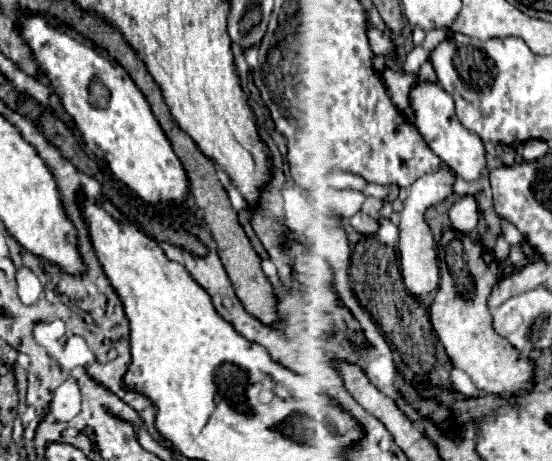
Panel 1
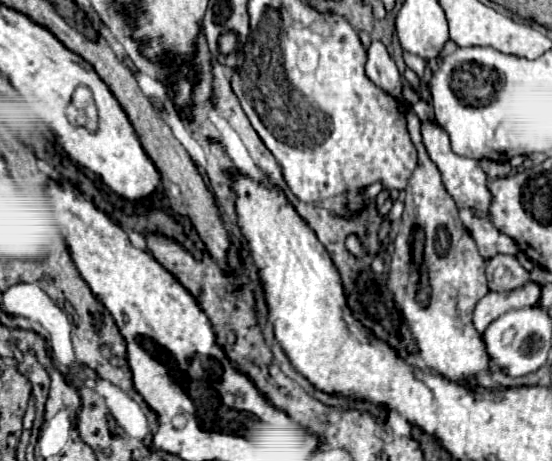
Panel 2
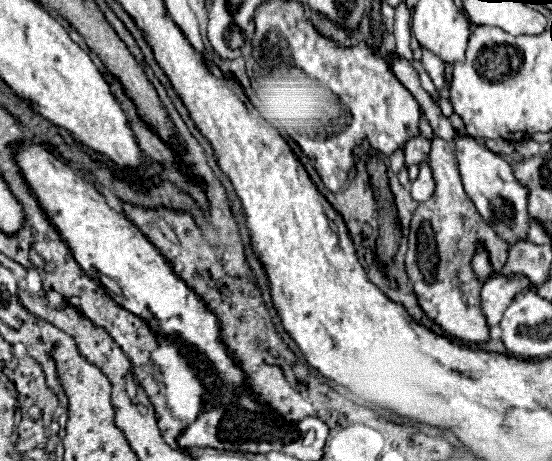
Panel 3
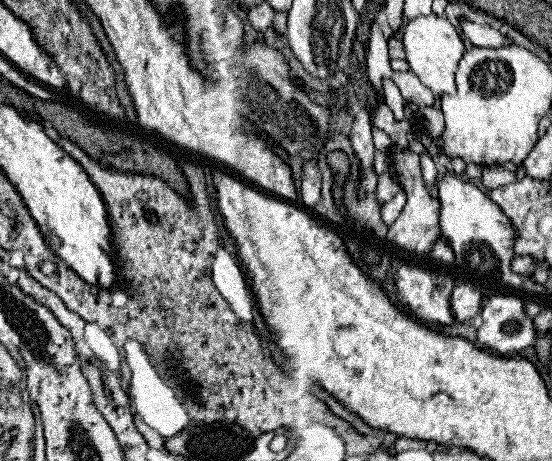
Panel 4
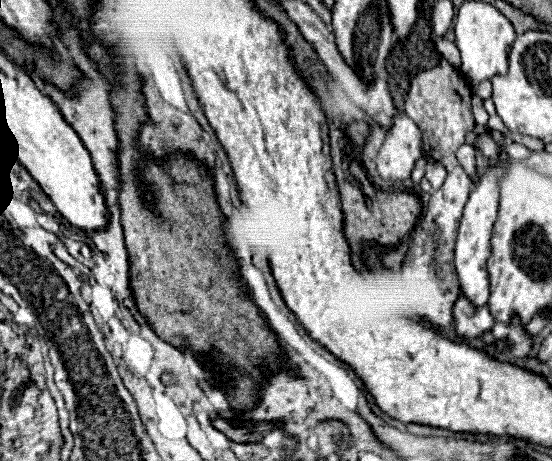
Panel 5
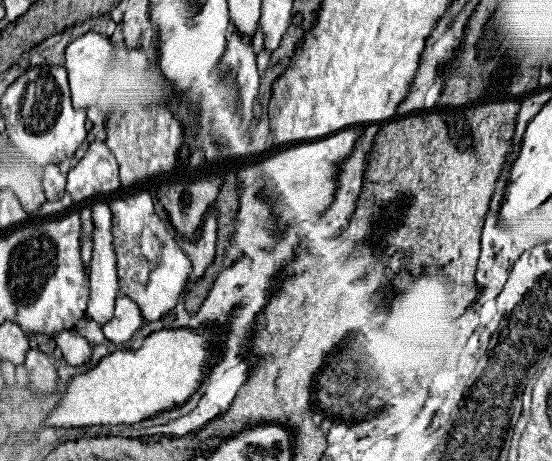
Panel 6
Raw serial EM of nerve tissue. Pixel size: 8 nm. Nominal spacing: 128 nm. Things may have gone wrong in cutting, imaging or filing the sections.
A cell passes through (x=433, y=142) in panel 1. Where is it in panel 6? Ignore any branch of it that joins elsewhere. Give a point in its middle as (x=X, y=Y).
(x=27, y=268)

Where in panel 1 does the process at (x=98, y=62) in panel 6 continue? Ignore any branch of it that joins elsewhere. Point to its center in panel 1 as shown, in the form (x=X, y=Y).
(x=430, y=2)

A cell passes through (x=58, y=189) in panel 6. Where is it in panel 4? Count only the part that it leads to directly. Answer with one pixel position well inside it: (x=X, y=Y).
(x=528, y=203)

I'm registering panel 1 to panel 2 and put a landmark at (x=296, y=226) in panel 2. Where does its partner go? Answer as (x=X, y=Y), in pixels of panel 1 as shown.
(x=302, y=217)

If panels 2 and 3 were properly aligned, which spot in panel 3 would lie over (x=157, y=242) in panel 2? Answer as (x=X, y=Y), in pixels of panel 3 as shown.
(x=177, y=238)

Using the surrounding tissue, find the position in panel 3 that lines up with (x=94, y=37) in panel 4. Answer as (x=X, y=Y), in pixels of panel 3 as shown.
(x=109, y=18)

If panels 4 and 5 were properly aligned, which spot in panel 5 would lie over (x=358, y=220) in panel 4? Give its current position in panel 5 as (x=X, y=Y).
(x=399, y=190)

